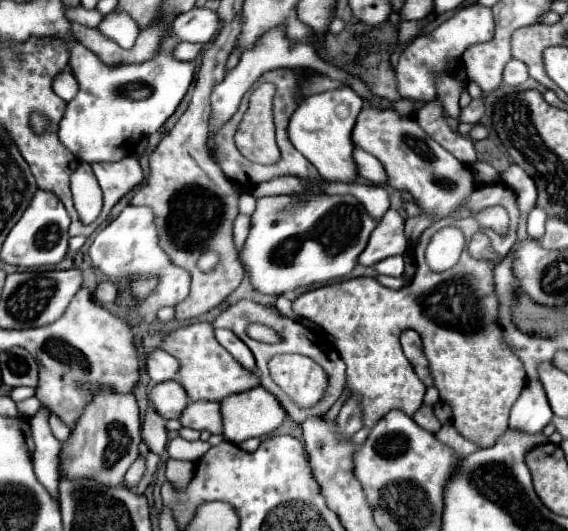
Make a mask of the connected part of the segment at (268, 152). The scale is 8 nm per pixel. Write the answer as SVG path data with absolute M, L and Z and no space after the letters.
M260 84L252 92L250 106L236 130L236 146L250 162L274 164L280 160L280 150L274 140L273 97L274 86Z

